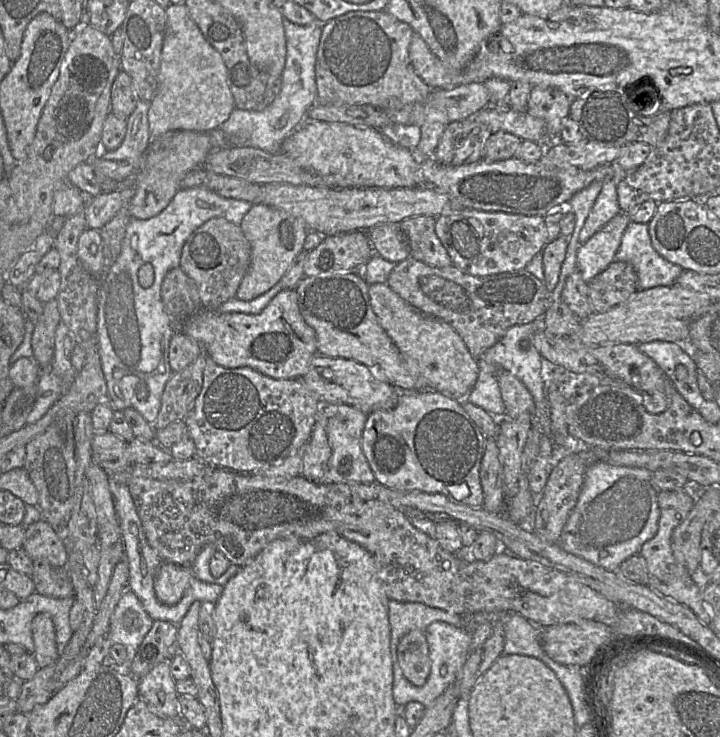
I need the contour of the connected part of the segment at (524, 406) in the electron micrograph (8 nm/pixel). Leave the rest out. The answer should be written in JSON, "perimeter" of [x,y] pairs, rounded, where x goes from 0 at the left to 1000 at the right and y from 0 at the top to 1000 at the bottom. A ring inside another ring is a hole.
{"perimeter":[[[692,502],[690,513],[701,566],[718,569],[729,560],[740,562],[743,547],[731,524],[703,502]]]}

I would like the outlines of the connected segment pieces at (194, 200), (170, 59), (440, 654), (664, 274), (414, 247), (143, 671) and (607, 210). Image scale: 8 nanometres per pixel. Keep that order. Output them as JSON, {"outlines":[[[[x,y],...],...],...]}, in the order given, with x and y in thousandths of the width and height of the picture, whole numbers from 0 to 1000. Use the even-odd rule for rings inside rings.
{"outlines":[[[[274,254],[247,256],[231,282],[207,297],[181,297],[161,354],[142,376],[132,376],[138,379],[133,402],[135,467],[140,499],[149,521],[147,544],[158,558],[169,559],[175,554],[185,554],[207,575],[211,577],[217,571],[224,537],[238,510],[232,480],[233,463],[242,453],[224,407],[225,381],[236,366],[249,361],[254,331],[275,308],[294,296],[310,296],[332,307],[349,281],[350,278],[342,273],[311,269],[289,256]],[[203,358],[211,361],[214,374],[210,387],[199,391],[193,385],[192,368]]],[[[236,5],[229,11],[219,118],[204,153],[210,187],[244,176],[293,179],[317,161],[325,147],[307,75],[282,50],[258,8]]],[[[603,843],[590,852],[589,860],[596,881],[597,910],[586,931],[578,931],[568,925],[561,917],[553,896],[544,896],[544,943],[547,953],[554,958],[563,958],[569,951],[579,951],[586,954],[590,961],[596,959],[635,920],[654,886],[654,859],[624,845]]],[[[879,300],[874,301],[865,316],[854,353],[871,355],[881,364],[885,395],[933,387],[950,368],[910,339],[899,304]]],[[[575,293],[556,301],[569,349],[600,362],[628,360],[625,349],[604,316],[603,293]]],[[[213,840],[208,855],[197,868],[178,913],[196,921],[219,900],[233,894],[244,874],[246,848],[233,841]]],[[[842,243],[804,318],[806,331],[815,328],[829,313],[863,288],[857,266],[857,244]]]]}

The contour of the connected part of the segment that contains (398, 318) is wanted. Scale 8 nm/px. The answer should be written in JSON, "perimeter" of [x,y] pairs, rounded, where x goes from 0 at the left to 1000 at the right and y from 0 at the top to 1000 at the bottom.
{"perimeter":[[[538,385],[511,387],[511,400],[518,425],[564,486],[565,499],[582,501],[597,518],[601,531],[633,543],[644,541],[664,514],[664,494],[631,445],[572,415]]]}

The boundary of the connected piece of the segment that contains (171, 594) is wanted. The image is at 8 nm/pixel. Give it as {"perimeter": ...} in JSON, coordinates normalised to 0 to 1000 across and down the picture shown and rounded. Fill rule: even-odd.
{"perimeter":[[[226,761],[214,782],[214,801],[219,814],[229,820],[247,817],[267,782],[264,767]]]}

